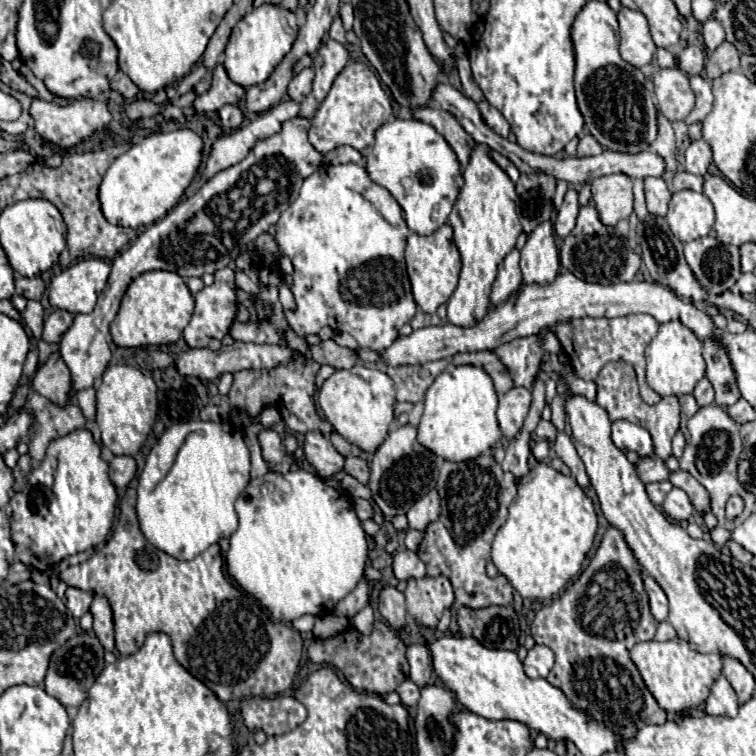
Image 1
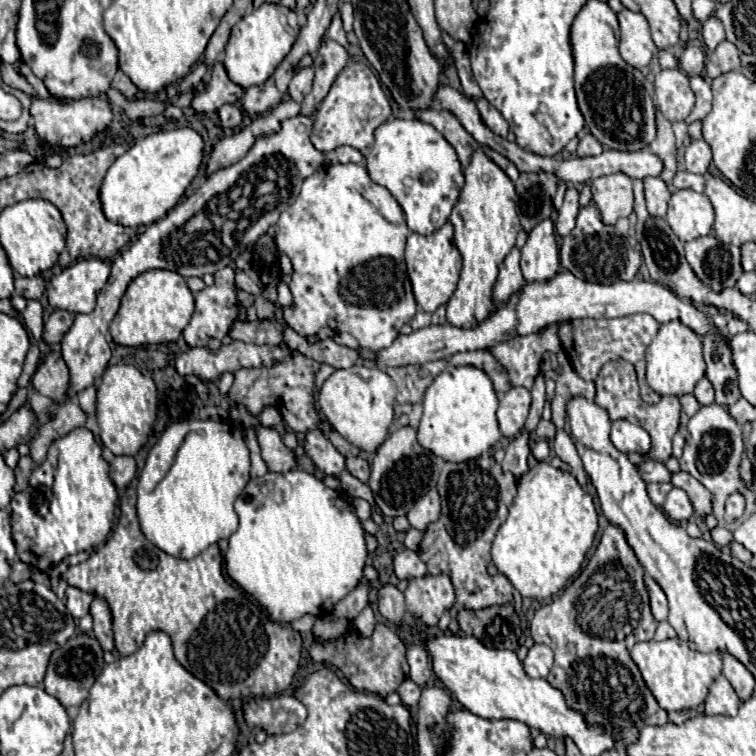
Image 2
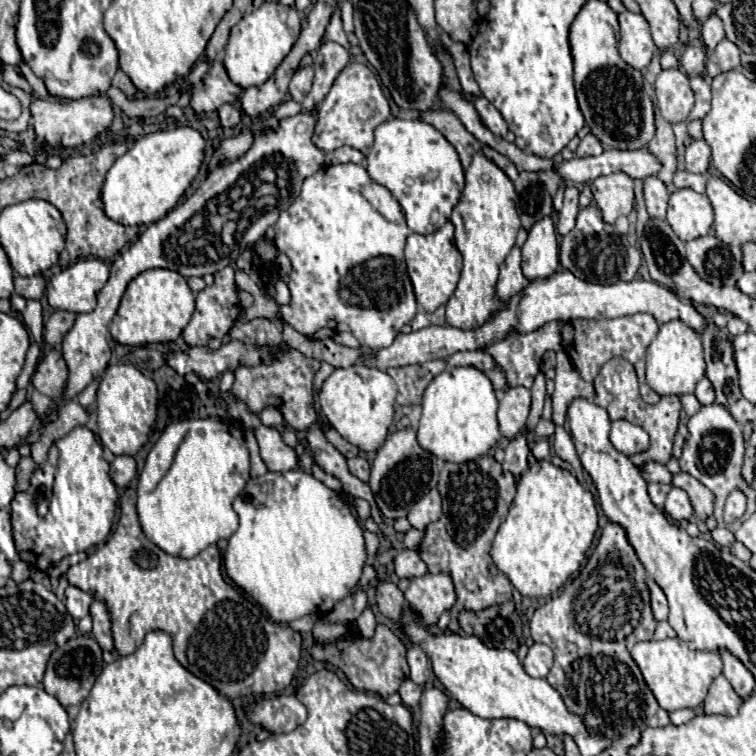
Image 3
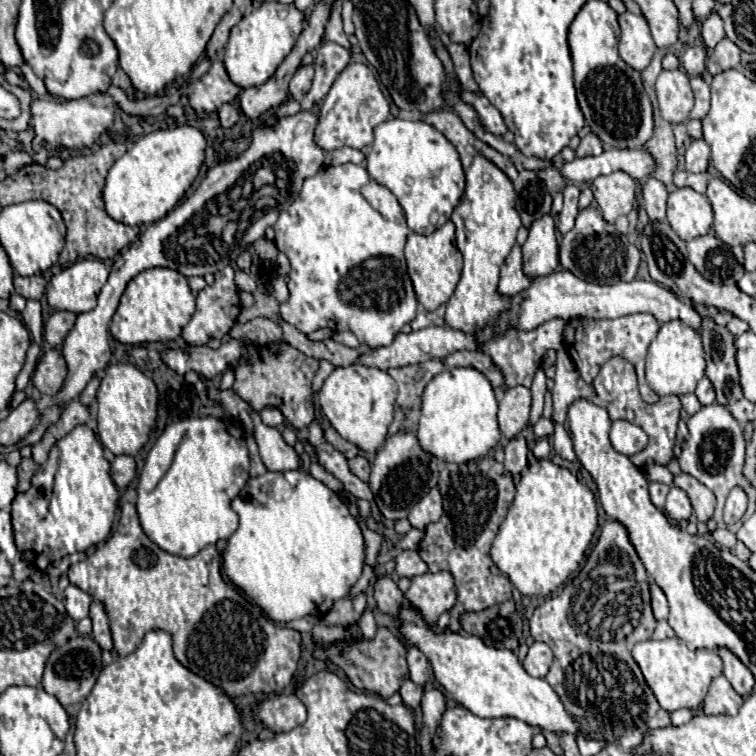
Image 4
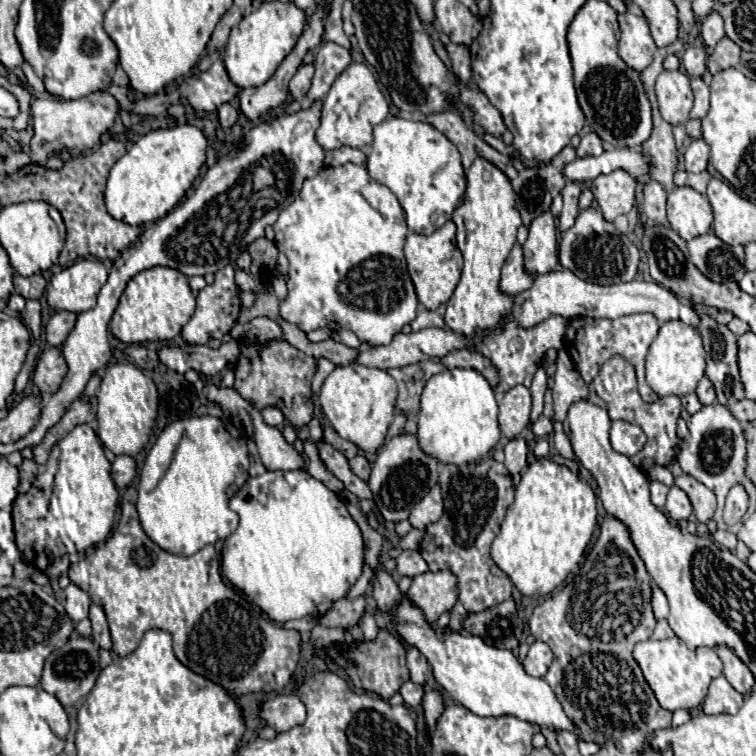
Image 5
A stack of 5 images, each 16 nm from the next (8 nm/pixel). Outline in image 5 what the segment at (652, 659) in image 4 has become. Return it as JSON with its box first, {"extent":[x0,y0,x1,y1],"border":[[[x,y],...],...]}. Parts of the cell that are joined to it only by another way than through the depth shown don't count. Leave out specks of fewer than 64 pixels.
{"extent":[634,636,722,710],"border":[[[678,636],[666,640],[646,640],[636,644],[634,658],[640,664],[646,682],[654,690],[662,708],[674,710],[694,710],[702,704],[704,696],[708,694],[708,686],[714,678],[722,674],[722,660],[712,648],[696,648],[690,650]]]}

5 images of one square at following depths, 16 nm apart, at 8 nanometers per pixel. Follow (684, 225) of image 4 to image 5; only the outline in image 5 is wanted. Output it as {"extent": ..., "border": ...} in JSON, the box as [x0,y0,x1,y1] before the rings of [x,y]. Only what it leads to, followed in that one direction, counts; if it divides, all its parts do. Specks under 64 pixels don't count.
{"extent":[668,186,712,240],"border":[[[676,186],[668,192],[668,222],[684,240],[706,234],[712,224],[712,208],[706,194],[690,186]]]}

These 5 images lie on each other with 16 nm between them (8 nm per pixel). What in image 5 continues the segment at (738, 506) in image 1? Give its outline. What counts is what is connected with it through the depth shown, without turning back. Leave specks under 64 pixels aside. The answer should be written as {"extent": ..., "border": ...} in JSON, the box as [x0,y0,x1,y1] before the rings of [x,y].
{"extent":[724,484,748,524],"border":[[[734,484],[732,490],[728,492],[726,498],[726,508],[724,508],[724,522],[726,524],[736,524],[748,510],[748,494],[742,484]]]}

